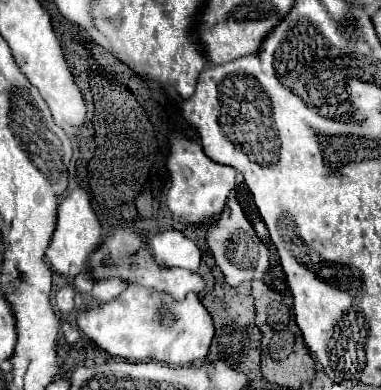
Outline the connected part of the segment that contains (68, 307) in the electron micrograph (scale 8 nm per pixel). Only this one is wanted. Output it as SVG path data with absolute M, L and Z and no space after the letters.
M71 285L59 289L59 291L55 293L55 301L53 301L55 311L57 311L59 315L71 313L71 311L73 311L73 297L75 297L75 291L73 291Z

